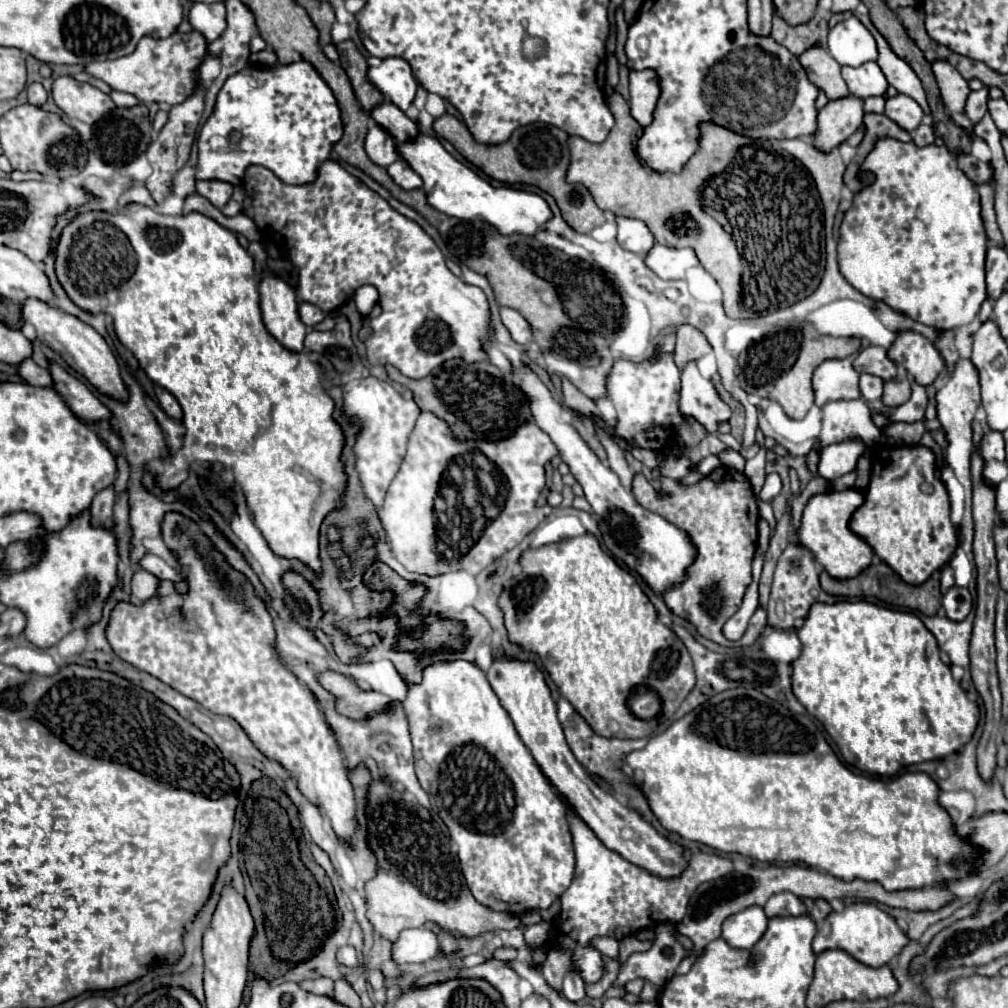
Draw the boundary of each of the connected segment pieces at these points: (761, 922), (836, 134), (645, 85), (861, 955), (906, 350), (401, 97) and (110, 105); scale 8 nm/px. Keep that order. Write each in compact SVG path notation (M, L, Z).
M748 907L746 911L740 911L738 915L732 915L722 925L722 937L732 945L740 949L750 949L758 939L766 933L768 917L762 907Z
M854 95L828 101L818 111L818 117L816 117L818 129L810 137L812 145L822 153L830 153L834 147L842 145L862 125L862 117L864 117L862 99Z
M654 69L630 70L629 73L630 113L640 125L650 125L654 119L654 107L660 95L660 83Z
M852 903L844 907L844 911L840 913L832 911L820 923L814 943L812 943L812 951L818 955L826 949L842 949L864 965L882 967L890 963L902 951L906 943L908 943L906 933L902 933L896 921L890 915L886 915L882 909L878 909L874 903Z
M902 331L888 349L888 355L894 363L904 365L916 383L924 387L934 383L944 365L934 343L916 331Z
M382 59L378 67L368 67L368 79L374 83L374 87L378 87L378 91L382 91L386 99L390 99L402 111L406 111L414 101L418 85L410 65L404 59Z
M74 77L54 79L52 97L70 119L78 119L88 125L94 125L108 111L116 109L114 101L106 93L92 87L90 83L76 81Z

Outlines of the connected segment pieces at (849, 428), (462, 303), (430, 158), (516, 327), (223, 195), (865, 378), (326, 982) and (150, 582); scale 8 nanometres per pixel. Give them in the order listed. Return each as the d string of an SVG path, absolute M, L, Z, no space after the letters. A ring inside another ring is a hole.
M862 399L856 401L830 401L822 405L822 431L810 449L810 453L804 457L806 467L816 473L818 459L822 455L822 449L840 443L844 439L860 437L866 445L874 445L880 437L880 429L872 423L870 409Z
M324 161L318 179L310 185L294 187L282 183L270 169L260 165L250 165L244 175L244 203L242 213L254 219L258 229L272 235L288 253L294 269L298 271L296 301L314 303L322 313L330 313L344 305L358 287L374 285L380 293L382 315L372 319L370 335L364 341L366 359L372 365L394 365L402 375L410 379L426 377L434 367L450 359L464 359L466 363L488 361L484 351L484 339L494 337L494 327L490 323L490 307L486 295L480 287L468 285L458 279L444 263L444 255L424 229L400 215L388 205L376 191L366 187L358 177L350 175L340 163ZM324 207L326 217L318 219L316 209Z
M418 135L414 141L400 143L398 153L422 177L428 203L450 217L464 219L464 221L486 221L500 235L518 233L518 235L528 235L528 237L534 237L538 231L542 231L546 223L554 217L548 203L540 195L514 189L508 185L494 187L492 183L482 179L478 173L474 173L470 167L456 161L434 137Z
M500 307L500 317L502 317L502 323L508 327L510 335L514 341L518 343L532 343L532 331L530 331L530 325L528 321L514 309L510 307Z
M196 181L196 193L206 197L214 207L222 209L232 197L232 185L226 181Z
M870 373L860 375L860 391L862 391L862 397L866 401L880 399L882 397L882 387L884 387L884 381L878 379L876 375L870 375Z
M318 977L318 979L308 979L298 983L304 991L314 993L314 995L326 995L326 997L334 997L334 981L328 977Z
M136 571L132 577L132 595L138 599L150 599L158 593L160 579L148 571Z

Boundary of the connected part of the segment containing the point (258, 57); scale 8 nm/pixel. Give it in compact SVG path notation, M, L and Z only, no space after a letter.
M268 47L268 49L264 49L264 51L260 51L260 53L252 53L250 55L250 61L258 61L258 63L262 63L262 65L276 65L276 61L278 61L278 57L276 57L276 53Z

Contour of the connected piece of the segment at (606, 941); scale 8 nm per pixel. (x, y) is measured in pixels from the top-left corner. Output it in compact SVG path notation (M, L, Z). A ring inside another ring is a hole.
M610 937L594 939L592 947L594 947L594 949L598 949L598 951L602 951L604 955L608 955L608 957L612 957L612 959L616 959L616 957L618 957L618 941L616 941L616 939L610 939Z

